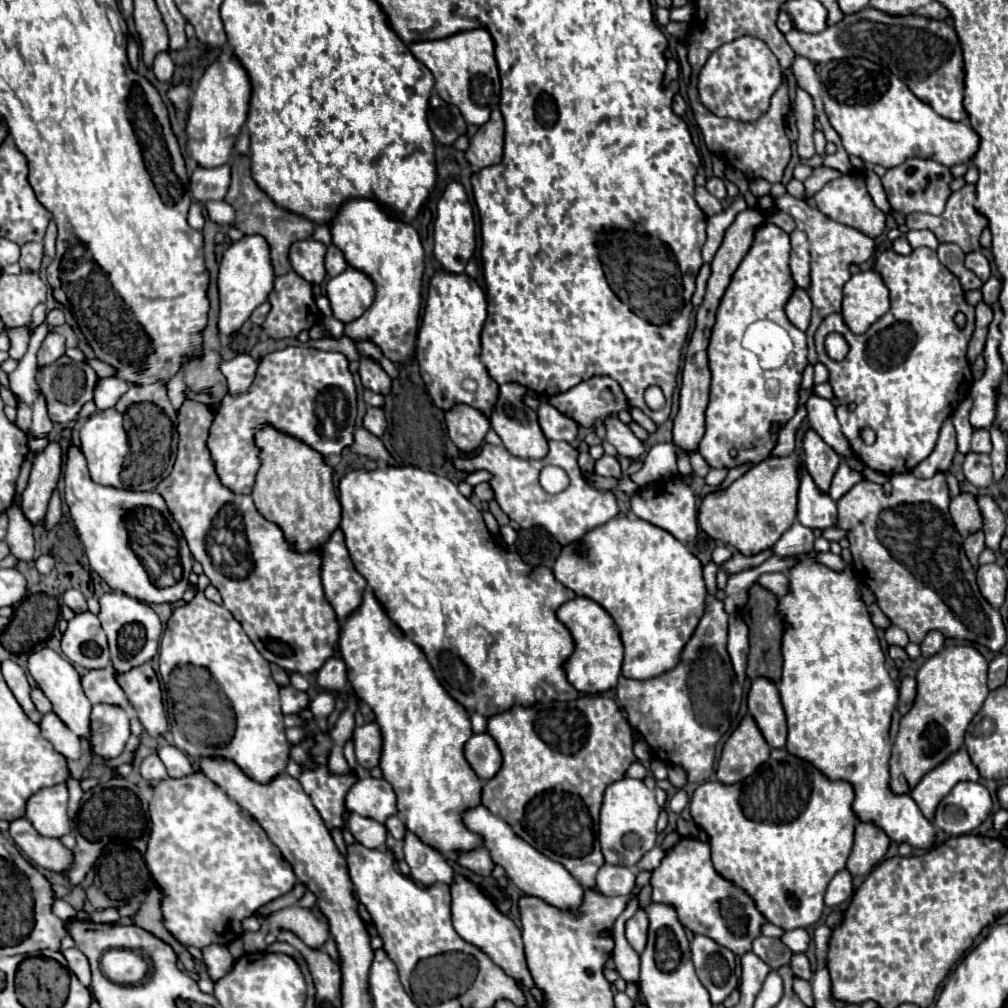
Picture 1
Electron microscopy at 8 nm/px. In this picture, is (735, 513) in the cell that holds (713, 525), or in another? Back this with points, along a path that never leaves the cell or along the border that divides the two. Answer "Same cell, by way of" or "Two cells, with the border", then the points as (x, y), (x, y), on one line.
Same cell, by way of (724, 518)

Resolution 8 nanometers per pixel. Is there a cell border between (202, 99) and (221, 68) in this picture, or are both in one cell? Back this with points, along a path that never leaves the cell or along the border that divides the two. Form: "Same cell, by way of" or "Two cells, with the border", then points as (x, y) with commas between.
Same cell, by way of (208, 82)

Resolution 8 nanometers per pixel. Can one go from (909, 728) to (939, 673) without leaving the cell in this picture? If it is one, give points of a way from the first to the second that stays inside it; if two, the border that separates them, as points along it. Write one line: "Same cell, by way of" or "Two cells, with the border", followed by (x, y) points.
Same cell, by way of (923, 689)

